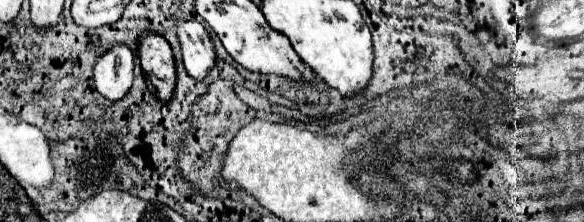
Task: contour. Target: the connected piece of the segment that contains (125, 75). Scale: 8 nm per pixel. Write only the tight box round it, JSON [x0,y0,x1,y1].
[93,45,133,101]

